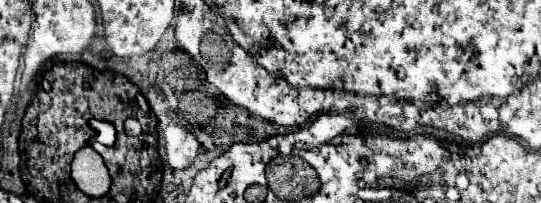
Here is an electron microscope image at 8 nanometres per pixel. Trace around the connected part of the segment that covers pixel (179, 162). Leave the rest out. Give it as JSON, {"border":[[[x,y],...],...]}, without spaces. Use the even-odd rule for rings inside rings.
{"border":[[[168,125],[166,129],[166,155],[168,155],[168,165],[172,169],[186,169],[194,161],[198,151],[198,141],[196,137],[178,127],[178,125]]]}

